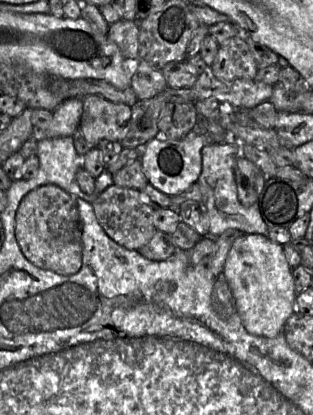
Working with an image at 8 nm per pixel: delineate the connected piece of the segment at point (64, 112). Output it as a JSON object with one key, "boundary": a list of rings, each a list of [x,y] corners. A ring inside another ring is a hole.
{"boundary":[[[82,98],[61,103],[54,111],[47,127],[33,127],[31,138],[39,141],[59,137],[72,137],[78,130],[83,110]]]}

